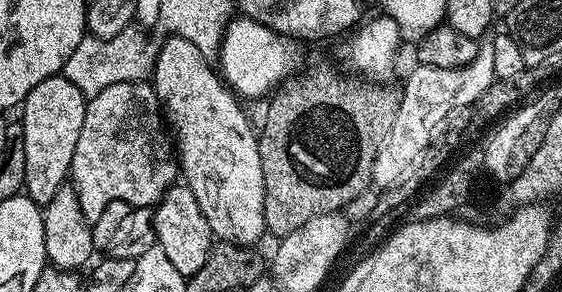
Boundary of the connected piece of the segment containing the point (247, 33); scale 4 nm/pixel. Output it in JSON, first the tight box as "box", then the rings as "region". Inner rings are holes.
{"box":[218,19,293,97],"region":[[[229,19],[220,43],[218,68],[222,73],[222,79],[237,97],[264,95],[267,97],[269,93],[279,88],[293,71],[292,52],[288,49],[289,41],[273,28],[262,26],[256,20],[236,19]]]}

